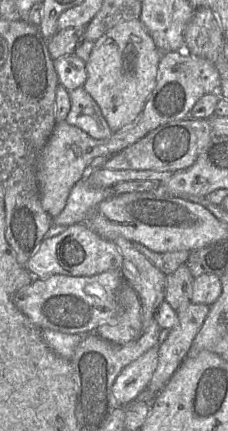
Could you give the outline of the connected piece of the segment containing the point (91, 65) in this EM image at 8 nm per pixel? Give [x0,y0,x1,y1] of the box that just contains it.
[83,19,161,133]

